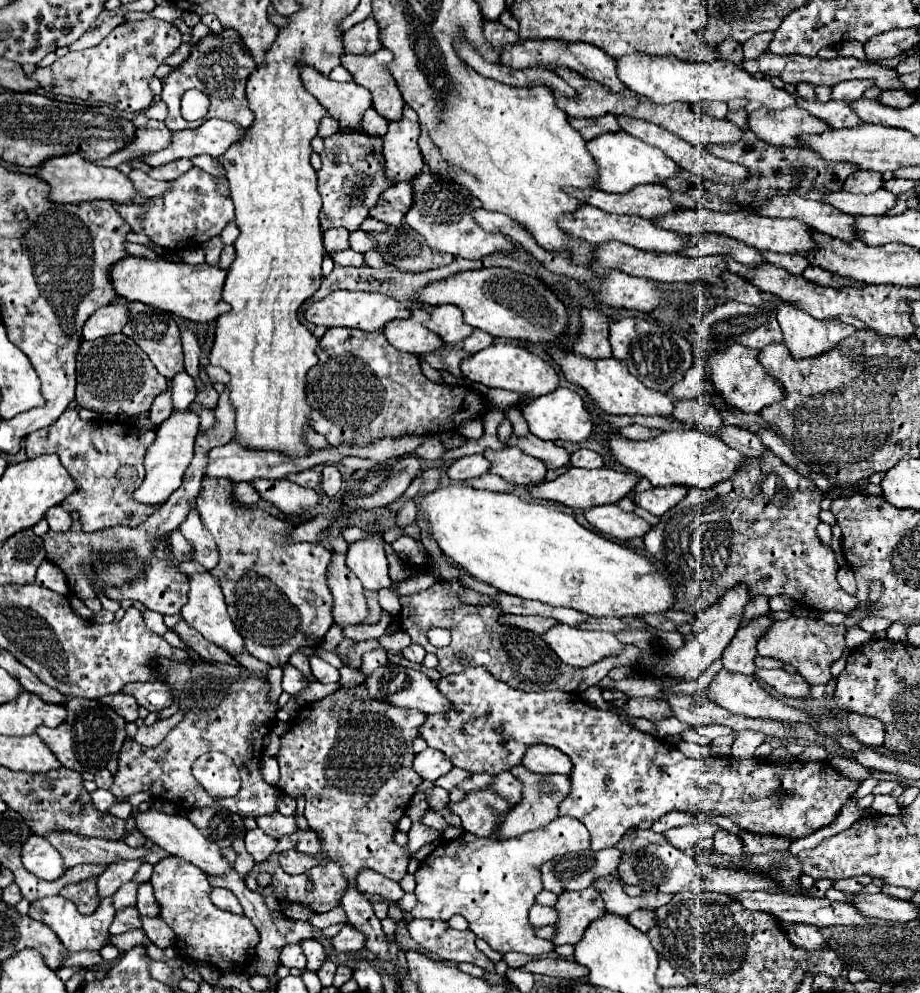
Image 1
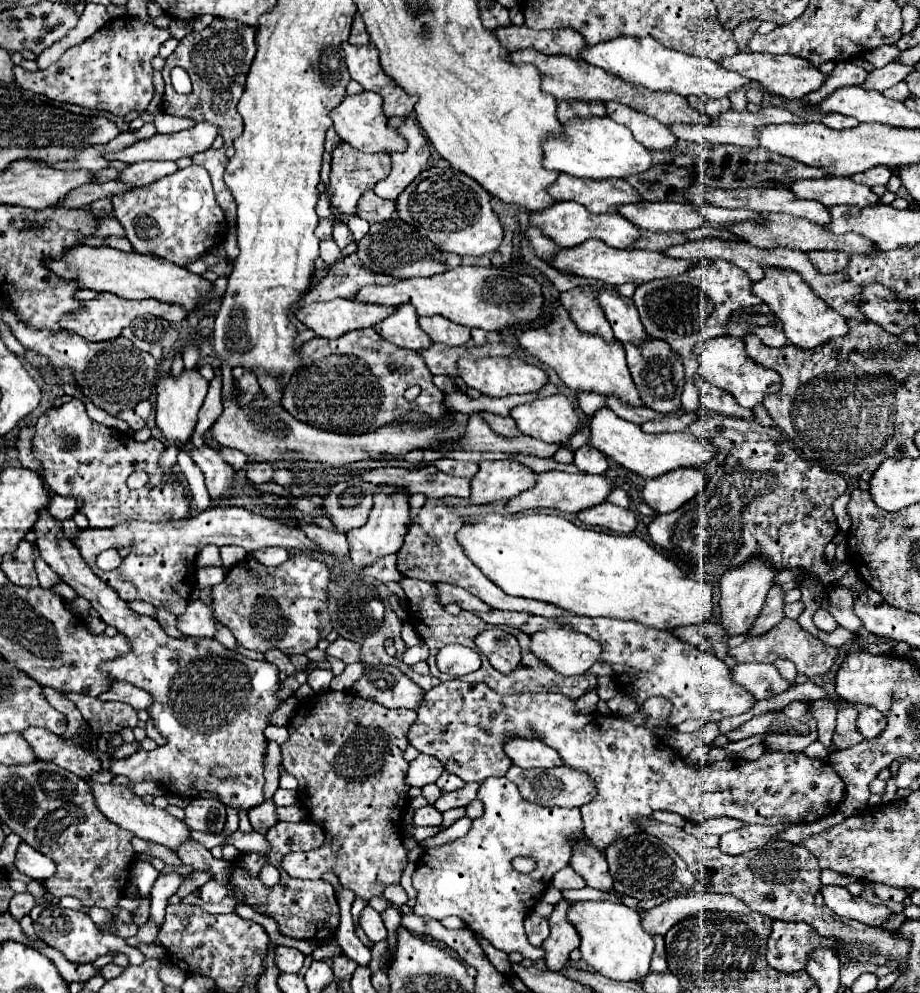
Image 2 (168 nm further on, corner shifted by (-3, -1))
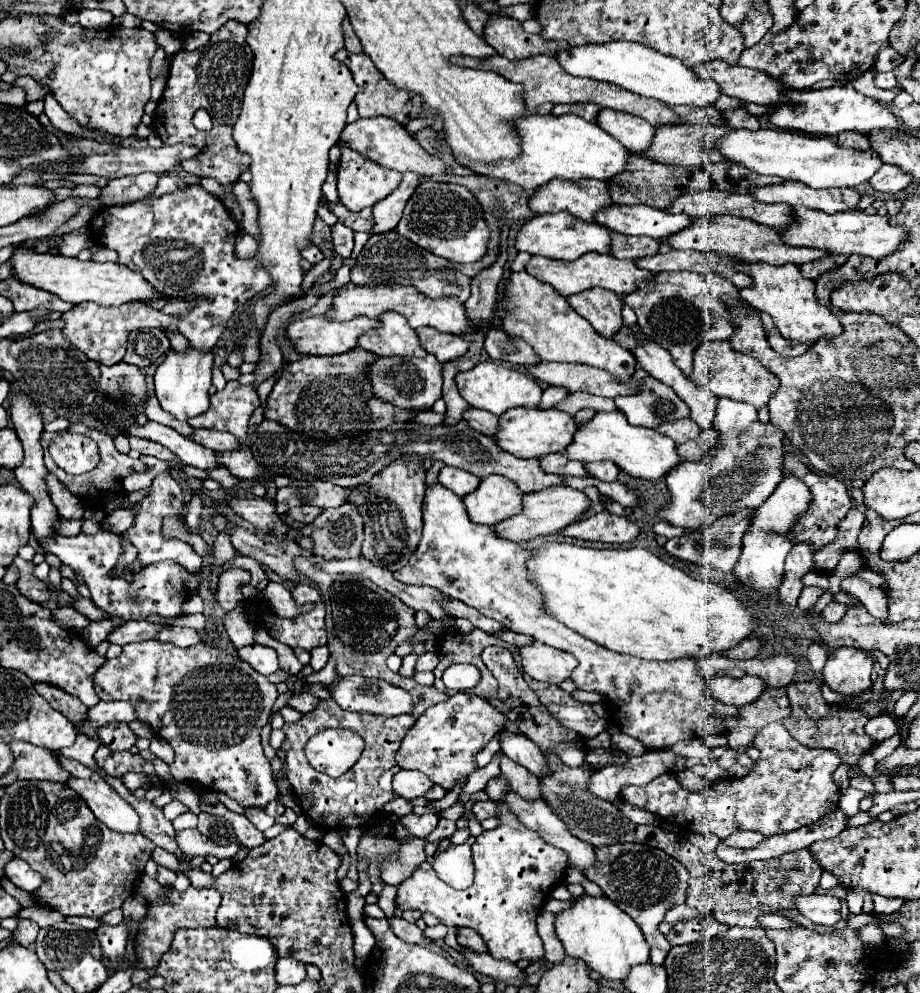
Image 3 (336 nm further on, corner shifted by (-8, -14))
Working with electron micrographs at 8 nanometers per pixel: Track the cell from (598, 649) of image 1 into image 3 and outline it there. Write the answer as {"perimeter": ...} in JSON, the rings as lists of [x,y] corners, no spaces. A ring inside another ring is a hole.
{"perimeter":[[[532,642],[520,648],[520,662],[522,670],[532,676],[534,680],[560,684],[570,678],[572,670],[576,668],[576,658],[568,652],[556,650],[552,646]]]}

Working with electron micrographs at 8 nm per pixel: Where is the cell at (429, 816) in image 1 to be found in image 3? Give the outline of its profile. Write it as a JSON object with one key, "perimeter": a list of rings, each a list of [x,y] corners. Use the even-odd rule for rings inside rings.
{"perimeter":[[[406,814],[406,816],[402,816],[400,818],[400,824],[412,834],[412,836],[420,836],[420,838],[424,838],[424,836],[428,836],[434,828],[436,828],[436,824],[438,824],[438,816],[436,814],[422,814],[422,816],[418,816],[418,814]]]}

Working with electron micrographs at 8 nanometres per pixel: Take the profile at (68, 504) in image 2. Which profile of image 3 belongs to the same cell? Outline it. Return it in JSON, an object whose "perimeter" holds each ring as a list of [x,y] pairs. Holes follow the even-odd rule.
{"perimeter":[[[50,472],[46,474],[46,486],[48,486],[48,494],[62,518],[66,518],[66,520],[82,520],[84,518],[82,502],[72,492],[68,492],[68,488],[64,488],[64,484],[60,484],[60,480]]]}

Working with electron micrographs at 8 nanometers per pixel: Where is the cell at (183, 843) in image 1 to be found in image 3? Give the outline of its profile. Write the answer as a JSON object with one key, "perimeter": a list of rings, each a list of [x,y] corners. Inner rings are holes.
{"perimeter":[[[54,752],[54,754],[56,754],[56,758],[58,758],[58,762],[60,762],[60,766],[62,766],[66,772],[70,772],[70,780],[64,782],[64,784],[66,784],[68,788],[72,788],[78,796],[84,798],[84,802],[88,804],[88,808],[94,812],[94,816],[96,816],[100,822],[104,822],[108,828],[112,828],[112,830],[116,830],[116,832],[122,832],[122,834],[138,834],[140,816],[136,814],[136,810],[134,810],[120,794],[116,794],[116,790],[112,790],[112,788],[108,786],[108,782],[100,776],[100,772],[96,772],[96,770],[92,770],[92,768],[80,764],[80,762],[76,762],[76,760],[68,760],[68,758],[62,756],[60,752]]]}

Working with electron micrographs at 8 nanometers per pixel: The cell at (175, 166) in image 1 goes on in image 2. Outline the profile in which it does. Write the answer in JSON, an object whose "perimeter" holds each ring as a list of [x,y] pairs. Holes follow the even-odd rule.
{"perimeter":[[[159,161],[159,163],[135,163],[135,165],[127,165],[119,179],[129,183],[129,185],[149,185],[157,179],[163,179],[167,175],[173,175],[177,171],[177,163],[175,161]]]}

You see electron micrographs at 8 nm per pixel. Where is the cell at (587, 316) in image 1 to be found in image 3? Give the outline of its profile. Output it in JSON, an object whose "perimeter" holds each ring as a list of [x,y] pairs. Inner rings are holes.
{"perimeter":[[[590,288],[568,296],[568,302],[604,338],[612,338],[622,328],[622,298],[614,292]]]}

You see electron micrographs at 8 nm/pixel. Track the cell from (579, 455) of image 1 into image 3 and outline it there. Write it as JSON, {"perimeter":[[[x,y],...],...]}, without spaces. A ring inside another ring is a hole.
{"perimeter":[[[610,460],[588,462],[586,468],[588,468],[590,476],[594,476],[594,478],[598,478],[598,480],[608,480],[608,482],[616,480],[616,476],[618,476],[618,472],[620,472],[620,468],[618,468],[614,462],[610,462]]]}

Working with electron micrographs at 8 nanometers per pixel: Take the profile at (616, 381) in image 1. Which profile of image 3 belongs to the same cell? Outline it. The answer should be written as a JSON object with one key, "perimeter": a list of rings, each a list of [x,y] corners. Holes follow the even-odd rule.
{"perimeter":[[[528,272],[510,274],[504,286],[504,298],[498,302],[498,316],[502,320],[502,328],[510,336],[528,340],[528,344],[532,344],[542,360],[598,366],[608,370],[618,380],[628,380],[628,376],[632,376],[632,372],[636,370],[636,358],[632,358],[630,350],[618,346],[610,338],[600,336],[588,320],[572,310],[564,296],[554,292],[548,284],[542,284]]]}

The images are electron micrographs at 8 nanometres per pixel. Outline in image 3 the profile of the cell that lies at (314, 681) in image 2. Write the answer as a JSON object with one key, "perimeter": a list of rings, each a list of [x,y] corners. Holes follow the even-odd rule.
{"perimeter":[[[300,692],[300,694],[292,694],[290,698],[288,698],[288,702],[286,702],[286,706],[288,708],[294,708],[294,710],[298,710],[298,712],[302,712],[302,714],[308,714],[308,712],[312,712],[316,706],[318,706],[318,698],[314,698],[310,692]]]}

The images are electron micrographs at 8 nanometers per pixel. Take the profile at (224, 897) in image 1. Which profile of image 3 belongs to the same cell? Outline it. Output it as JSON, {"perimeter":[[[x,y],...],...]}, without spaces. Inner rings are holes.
{"perimeter":[[[170,888],[170,894],[166,892],[168,902],[166,904],[148,904],[148,912],[144,920],[132,922],[128,932],[128,944],[124,958],[130,962],[132,968],[150,970],[156,968],[162,954],[170,950],[172,938],[176,930],[180,928],[212,928],[216,926],[216,910],[220,906],[220,892],[216,888],[188,888],[184,892],[178,892]]]}

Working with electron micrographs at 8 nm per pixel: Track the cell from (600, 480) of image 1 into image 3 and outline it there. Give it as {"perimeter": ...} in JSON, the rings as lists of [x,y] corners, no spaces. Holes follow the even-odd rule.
{"perimeter":[[[568,486],[544,488],[540,492],[524,494],[522,496],[522,512],[496,524],[494,534],[504,540],[512,540],[512,542],[534,540],[538,536],[548,536],[548,534],[556,534],[556,532],[564,530],[568,524],[576,522],[580,518],[580,514],[586,510],[588,510],[588,498],[584,492],[568,488]]]}

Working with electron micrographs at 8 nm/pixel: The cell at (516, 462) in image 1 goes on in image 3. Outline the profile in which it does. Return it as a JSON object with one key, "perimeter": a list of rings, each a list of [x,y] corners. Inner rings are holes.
{"perimeter":[[[496,474],[484,478],[480,486],[462,500],[470,520],[482,526],[494,526],[522,508],[522,494],[516,484]]]}

